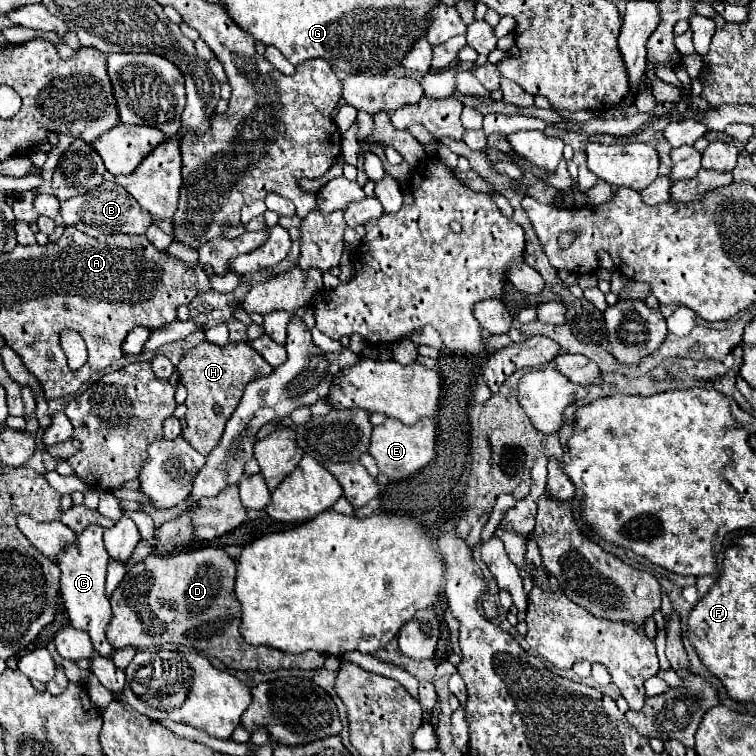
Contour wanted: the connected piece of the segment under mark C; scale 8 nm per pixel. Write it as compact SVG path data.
M88 526L82 534L78 534L76 544L70 544L68 550L62 554L58 566L62 570L60 580L60 594L64 598L66 612L70 616L72 626L82 628L90 634L92 646L98 654L112 658L114 646L106 638L106 628L112 620L112 606L106 596L106 566L108 566L108 550L102 542L102 528L100 526Z

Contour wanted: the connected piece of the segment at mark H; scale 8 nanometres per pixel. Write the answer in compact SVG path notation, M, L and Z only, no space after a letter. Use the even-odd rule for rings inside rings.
M200 342L180 358L176 368L180 372L180 382L188 390L188 428L182 432L182 436L204 456L208 456L220 444L224 426L240 404L246 384L274 372L274 368L248 342L228 342L226 346Z

